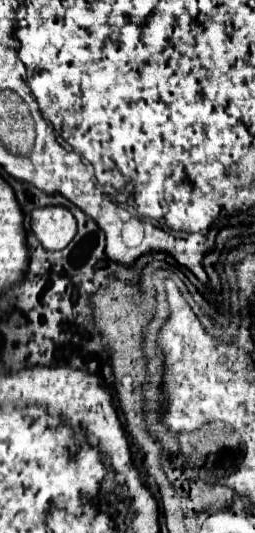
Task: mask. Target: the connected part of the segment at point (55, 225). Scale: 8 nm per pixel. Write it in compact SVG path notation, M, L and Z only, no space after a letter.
M35 208L31 212L31 232L49 252L63 250L77 232L77 222L67 208Z

